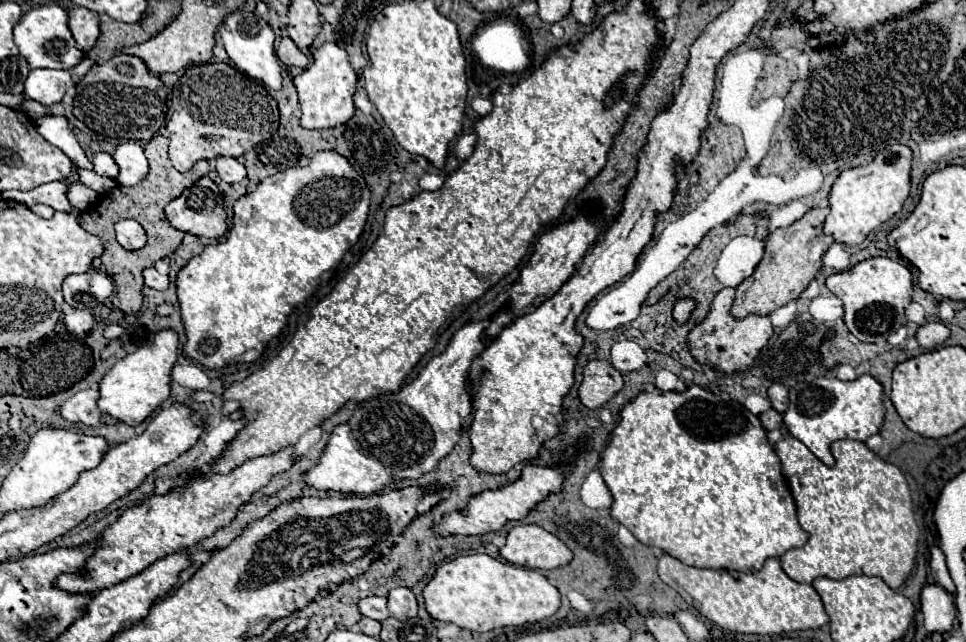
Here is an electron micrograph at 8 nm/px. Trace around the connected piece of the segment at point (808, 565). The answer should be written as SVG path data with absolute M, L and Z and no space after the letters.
M788 436L774 444L774 452L782 464L782 476L792 492L800 526L808 532L808 542L800 548L792 548L780 556L782 570L796 582L812 582L818 576L846 578L850 574L866 574L882 578L892 590L898 590L910 570L914 568L918 526L912 512L912 498L904 474L894 464L880 460L864 442L836 440L834 442L834 468L824 466L800 440Z

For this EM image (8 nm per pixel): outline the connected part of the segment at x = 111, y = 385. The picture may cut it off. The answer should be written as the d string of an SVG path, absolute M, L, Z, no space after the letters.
M160 330L152 346L142 346L132 356L118 360L100 380L98 410L128 426L144 422L170 396L170 370L176 364L178 334L174 330Z

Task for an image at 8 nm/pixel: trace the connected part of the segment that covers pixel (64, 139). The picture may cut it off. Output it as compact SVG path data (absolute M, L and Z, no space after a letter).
M42 116L36 118L36 130L40 136L44 136L50 144L58 146L72 162L74 166L82 166L86 170L92 170L92 162L86 158L84 150L80 148L68 120L64 116Z

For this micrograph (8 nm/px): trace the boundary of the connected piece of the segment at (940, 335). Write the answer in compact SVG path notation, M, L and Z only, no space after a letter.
M930 322L916 330L916 340L926 350L934 350L934 346L944 344L948 336L950 336L950 330L942 322Z

